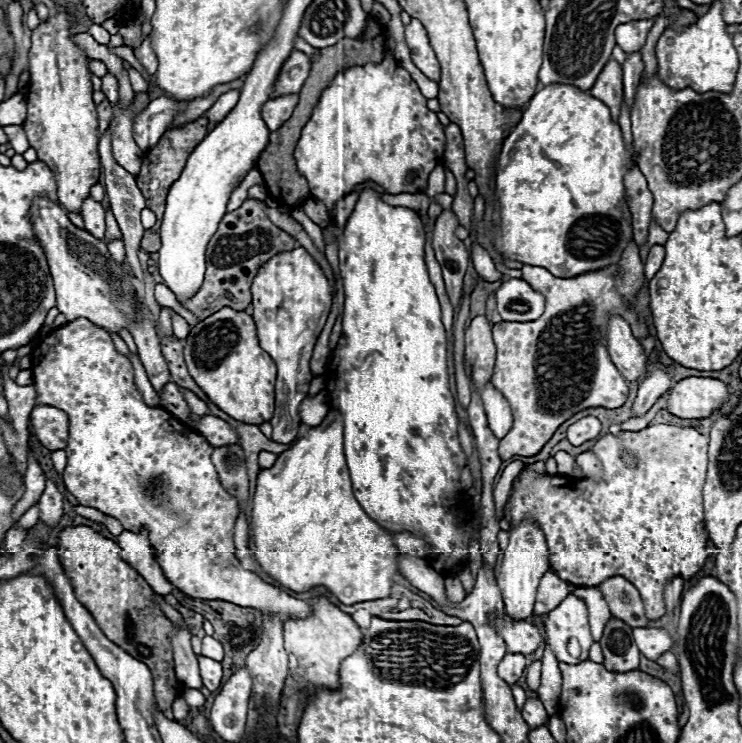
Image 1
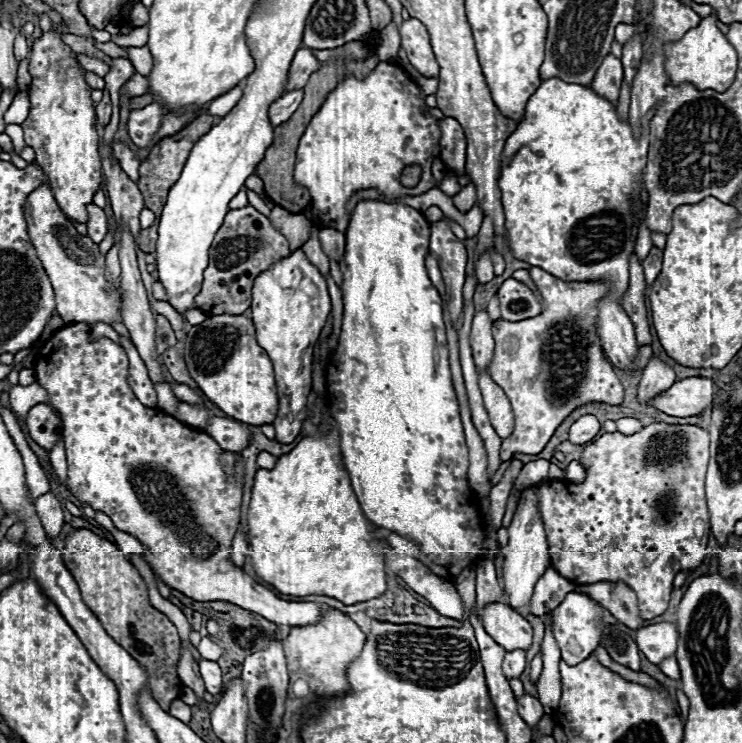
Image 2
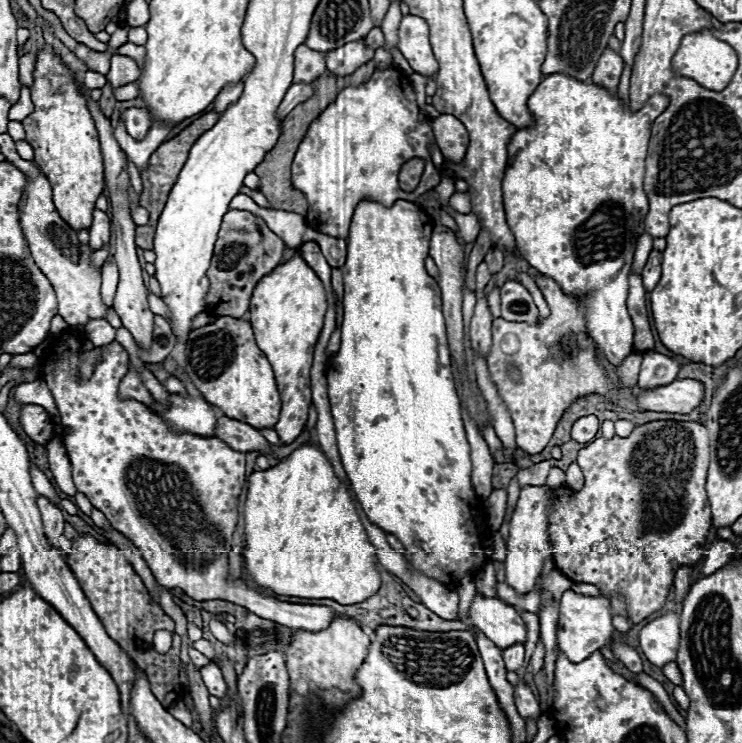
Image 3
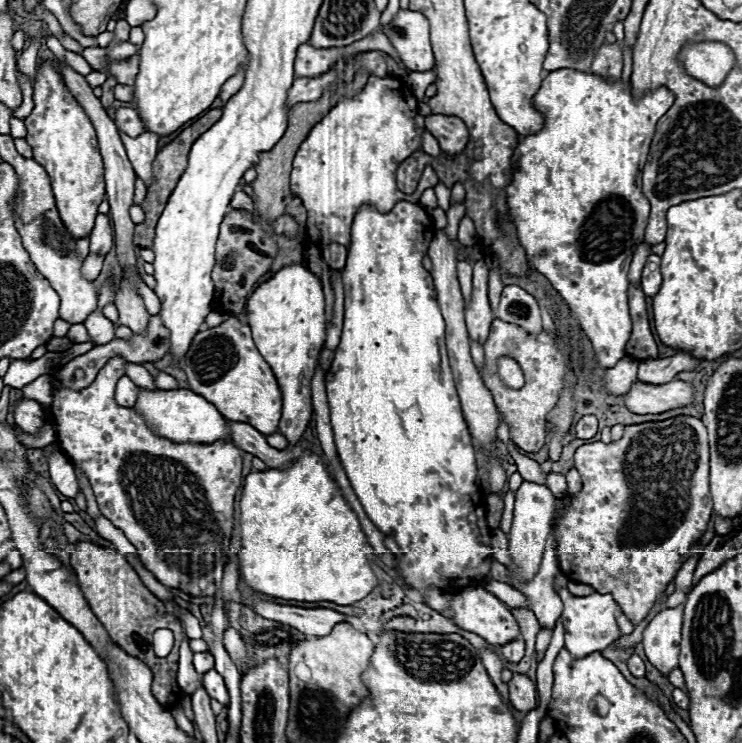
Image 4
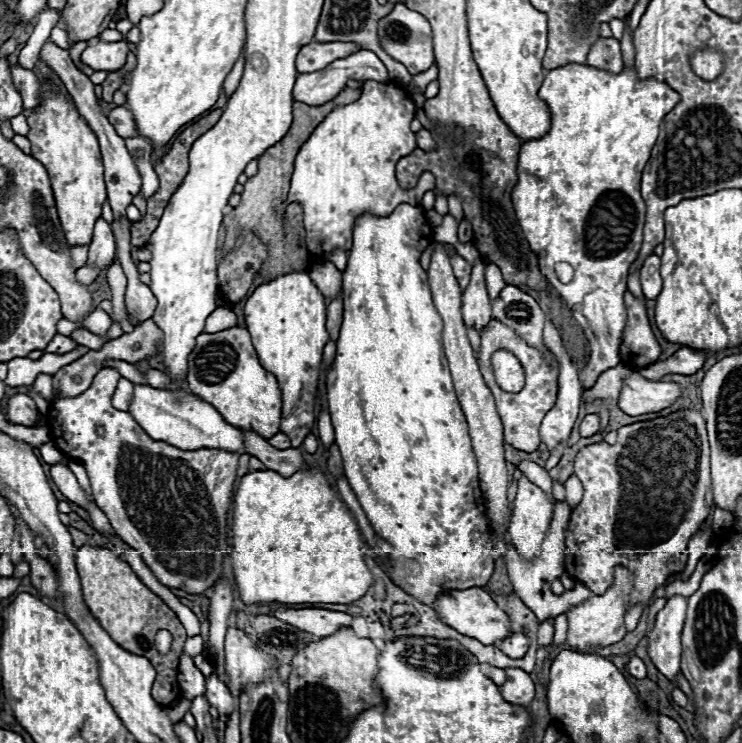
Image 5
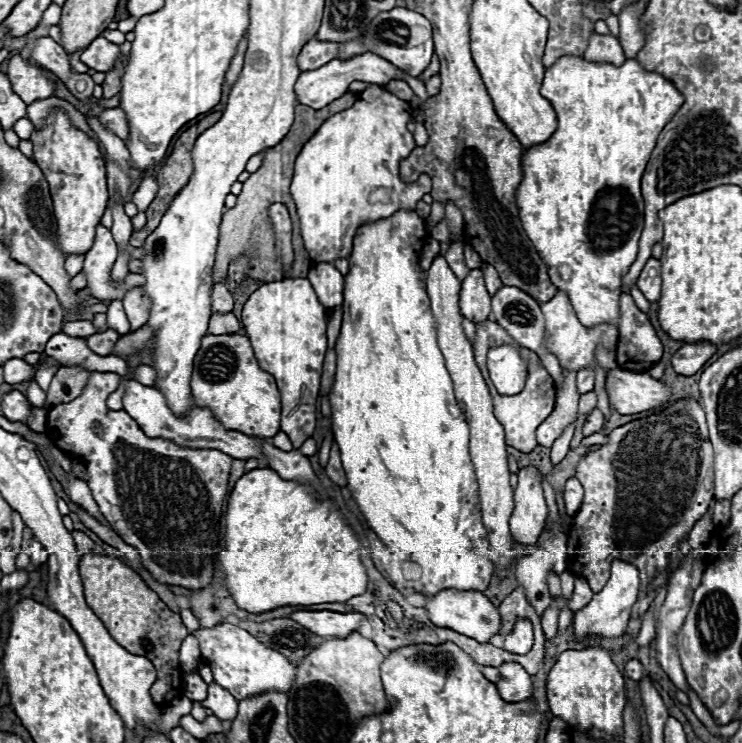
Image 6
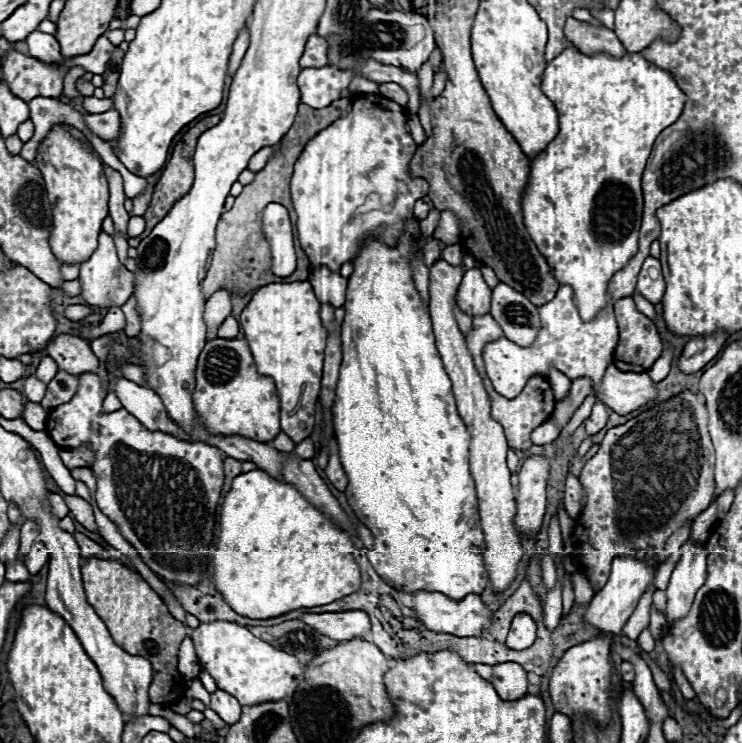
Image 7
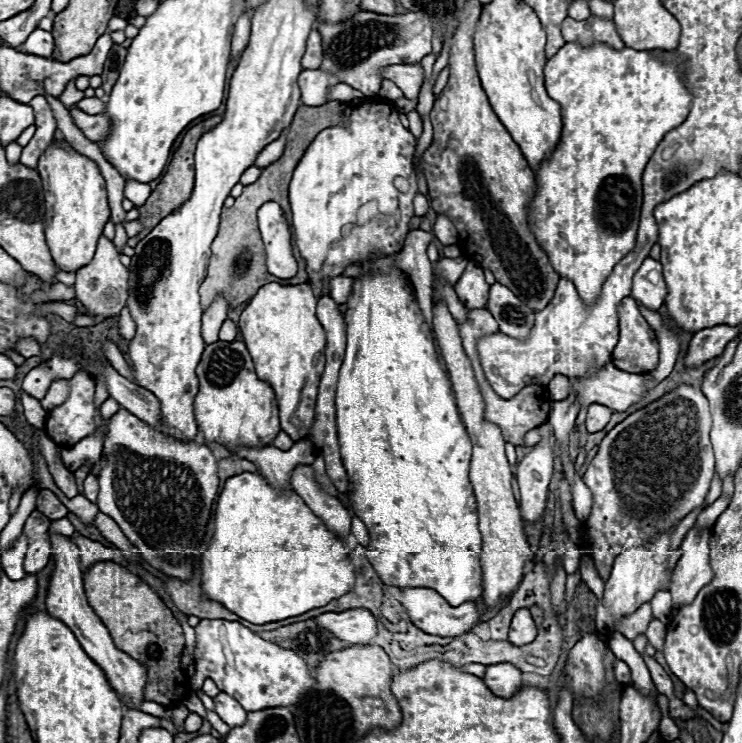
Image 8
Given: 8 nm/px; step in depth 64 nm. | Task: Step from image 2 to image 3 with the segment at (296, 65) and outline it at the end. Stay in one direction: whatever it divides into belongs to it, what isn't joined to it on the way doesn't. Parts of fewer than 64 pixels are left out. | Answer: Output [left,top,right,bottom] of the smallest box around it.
[294,46,326,82]

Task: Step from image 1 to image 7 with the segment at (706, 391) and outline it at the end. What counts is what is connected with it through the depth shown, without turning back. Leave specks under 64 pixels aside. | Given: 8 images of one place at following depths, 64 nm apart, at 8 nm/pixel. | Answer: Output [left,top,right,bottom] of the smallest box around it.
[592,364,656,414]

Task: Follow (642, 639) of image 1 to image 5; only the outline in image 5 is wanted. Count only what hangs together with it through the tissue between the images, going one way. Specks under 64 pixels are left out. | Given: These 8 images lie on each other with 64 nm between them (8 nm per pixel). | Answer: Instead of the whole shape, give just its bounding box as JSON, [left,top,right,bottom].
[648,596,686,682]

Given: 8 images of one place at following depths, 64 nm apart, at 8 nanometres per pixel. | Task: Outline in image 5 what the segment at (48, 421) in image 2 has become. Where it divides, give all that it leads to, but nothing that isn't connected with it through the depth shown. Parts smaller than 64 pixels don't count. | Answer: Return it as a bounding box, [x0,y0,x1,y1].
[6,394,38,426]

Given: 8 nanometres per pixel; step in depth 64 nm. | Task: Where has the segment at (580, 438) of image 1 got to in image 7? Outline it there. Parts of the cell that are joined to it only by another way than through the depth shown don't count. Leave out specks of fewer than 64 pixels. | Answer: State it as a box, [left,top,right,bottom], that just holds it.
[584,402,610,434]

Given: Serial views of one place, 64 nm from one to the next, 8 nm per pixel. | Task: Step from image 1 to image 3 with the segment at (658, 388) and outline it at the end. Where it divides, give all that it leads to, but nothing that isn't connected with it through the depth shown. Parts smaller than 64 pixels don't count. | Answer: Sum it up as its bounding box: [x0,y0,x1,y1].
[638,352,686,390]

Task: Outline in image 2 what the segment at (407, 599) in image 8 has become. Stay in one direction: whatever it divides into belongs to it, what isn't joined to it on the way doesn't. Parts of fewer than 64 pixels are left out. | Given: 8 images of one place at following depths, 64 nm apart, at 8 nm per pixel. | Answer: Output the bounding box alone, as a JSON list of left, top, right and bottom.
[478,602,532,650]

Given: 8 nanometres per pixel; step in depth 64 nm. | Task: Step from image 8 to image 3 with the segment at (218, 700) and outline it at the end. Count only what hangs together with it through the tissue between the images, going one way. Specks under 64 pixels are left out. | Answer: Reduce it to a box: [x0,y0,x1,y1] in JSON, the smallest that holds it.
[200,662,226,700]

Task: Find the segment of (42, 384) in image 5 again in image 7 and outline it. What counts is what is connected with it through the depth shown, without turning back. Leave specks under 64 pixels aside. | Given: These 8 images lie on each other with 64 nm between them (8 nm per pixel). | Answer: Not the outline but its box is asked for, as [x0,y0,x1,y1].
[36,356,58,382]

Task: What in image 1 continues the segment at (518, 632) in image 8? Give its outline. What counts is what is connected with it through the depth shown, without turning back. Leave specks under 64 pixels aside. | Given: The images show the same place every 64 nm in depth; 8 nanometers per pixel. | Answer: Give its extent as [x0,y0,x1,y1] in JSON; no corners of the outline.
[498,654,526,684]

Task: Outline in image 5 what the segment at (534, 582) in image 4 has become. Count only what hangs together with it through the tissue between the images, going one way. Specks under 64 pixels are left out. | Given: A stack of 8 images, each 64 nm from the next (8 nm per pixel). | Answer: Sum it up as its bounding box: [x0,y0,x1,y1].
[496,502,593,622]

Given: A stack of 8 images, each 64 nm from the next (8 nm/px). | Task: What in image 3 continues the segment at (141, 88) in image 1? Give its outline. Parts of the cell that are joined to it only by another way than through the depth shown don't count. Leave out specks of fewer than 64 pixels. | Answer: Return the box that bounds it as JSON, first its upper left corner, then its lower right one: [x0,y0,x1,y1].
[114,82,138,100]

